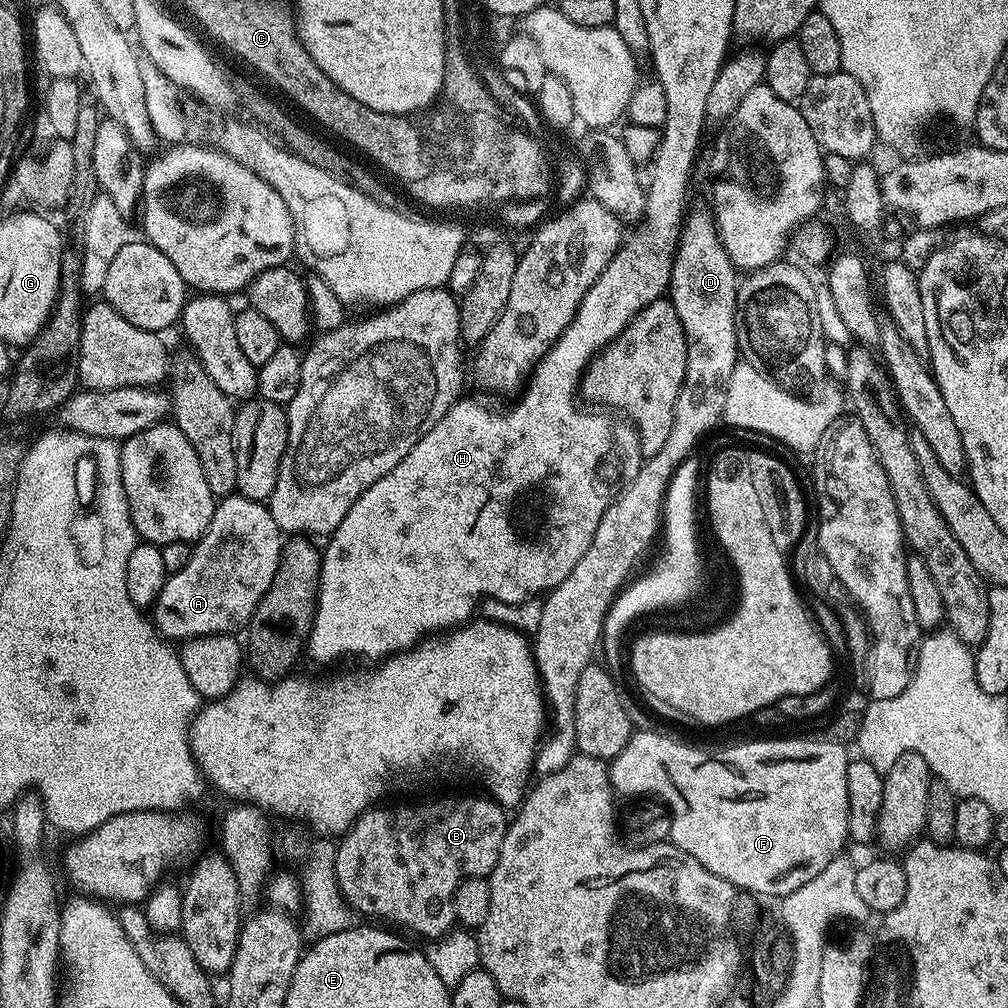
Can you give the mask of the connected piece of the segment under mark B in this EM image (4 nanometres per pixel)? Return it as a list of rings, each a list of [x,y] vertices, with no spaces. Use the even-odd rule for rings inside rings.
[[[484,794],[444,796],[441,800],[428,800],[425,804],[400,804],[397,808],[380,807],[384,806],[373,806],[361,812],[351,828],[339,837],[336,856],[331,857],[339,892],[349,909],[356,911],[357,908],[362,915],[373,916],[376,919],[373,921],[397,929],[405,928],[400,930],[439,941],[449,935],[457,923],[452,899],[458,886],[470,876],[487,878],[494,870],[502,850],[502,838],[506,838],[510,823],[509,813]]]

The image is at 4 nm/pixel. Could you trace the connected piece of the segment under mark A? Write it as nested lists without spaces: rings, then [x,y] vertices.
[[[239,494],[223,497],[210,518],[210,526],[204,531],[204,535],[195,541],[190,562],[186,562],[182,570],[169,575],[156,603],[151,605],[150,616],[157,633],[165,641],[183,642],[196,636],[232,634],[237,631],[235,628],[243,629],[251,620],[258,602],[262,602],[262,594],[266,594],[270,582],[274,580],[284,546],[280,527],[274,522],[267,503]]]

